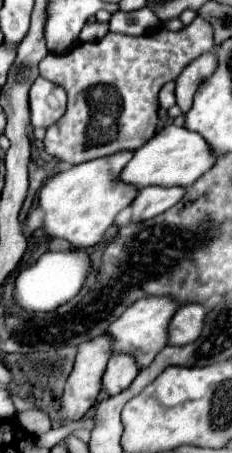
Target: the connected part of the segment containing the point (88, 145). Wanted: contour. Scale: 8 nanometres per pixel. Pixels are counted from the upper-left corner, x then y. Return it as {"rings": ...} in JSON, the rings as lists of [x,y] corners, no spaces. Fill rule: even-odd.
{"rings":[[[197,16],[189,26],[185,26],[179,32],[169,32],[161,28],[159,32],[151,36],[143,36],[143,38],[107,32],[101,40],[85,42],[85,44],[81,42],[63,54],[47,54],[43,62],[39,64],[39,74],[47,78],[49,82],[63,86],[69,102],[67,102],[67,112],[53,126],[47,128],[47,136],[43,140],[45,150],[51,156],[69,164],[81,164],[81,162],[111,156],[123,150],[135,150],[139,144],[143,144],[143,140],[149,140],[157,130],[155,126],[157,126],[157,110],[159,110],[159,100],[157,100],[159,88],[167,84],[169,80],[175,80],[189,60],[197,58],[199,54],[207,50],[213,50],[211,26],[205,20],[199,20]],[[91,120],[95,120],[93,140],[87,134]]]}

